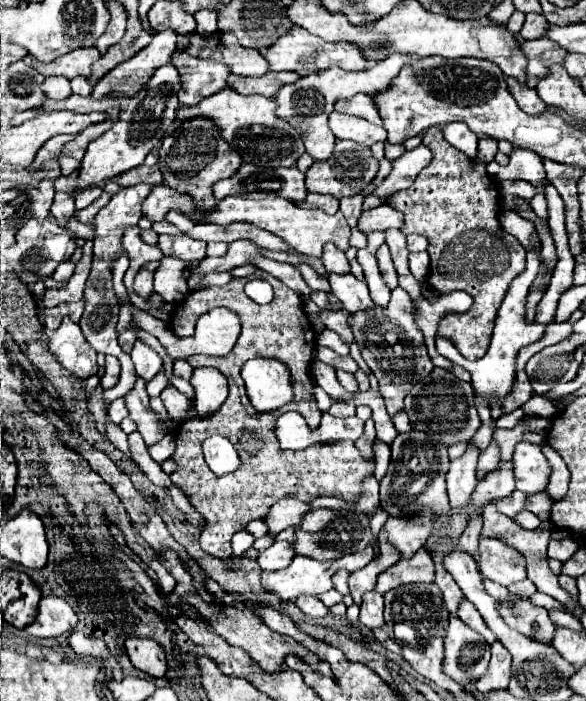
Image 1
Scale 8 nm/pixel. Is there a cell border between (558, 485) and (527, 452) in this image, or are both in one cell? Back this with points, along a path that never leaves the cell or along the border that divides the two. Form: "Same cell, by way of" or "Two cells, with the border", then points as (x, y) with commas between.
Two cells, with the border (541, 446), (542, 453), (546, 456), (546, 459), (548, 459), (552, 466), (552, 474), (550, 475), (550, 480), (546, 492)

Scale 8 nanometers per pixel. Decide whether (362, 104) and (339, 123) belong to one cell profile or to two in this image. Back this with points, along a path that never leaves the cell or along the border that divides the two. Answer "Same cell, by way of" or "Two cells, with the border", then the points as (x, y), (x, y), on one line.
Two cells, with the border (334, 109), (340, 113), (361, 117), (374, 125), (383, 126)

